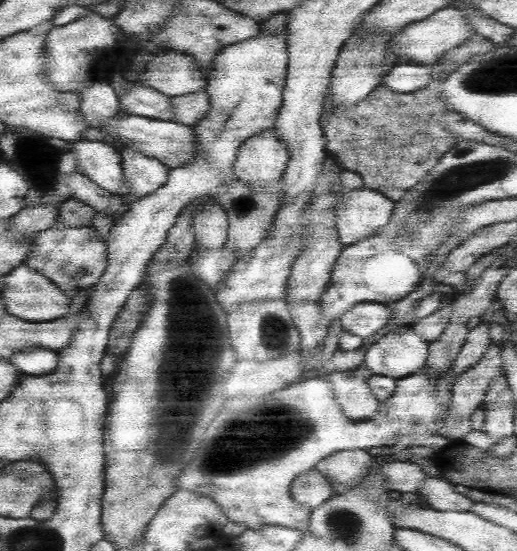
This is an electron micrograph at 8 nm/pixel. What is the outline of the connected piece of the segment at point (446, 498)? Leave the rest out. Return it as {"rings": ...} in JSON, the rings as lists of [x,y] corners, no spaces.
{"rings":[[[437,477],[423,479],[423,485],[419,485],[419,495],[427,501],[431,509],[439,511],[467,511],[471,509],[471,499],[459,495],[453,489],[453,483]]]}

